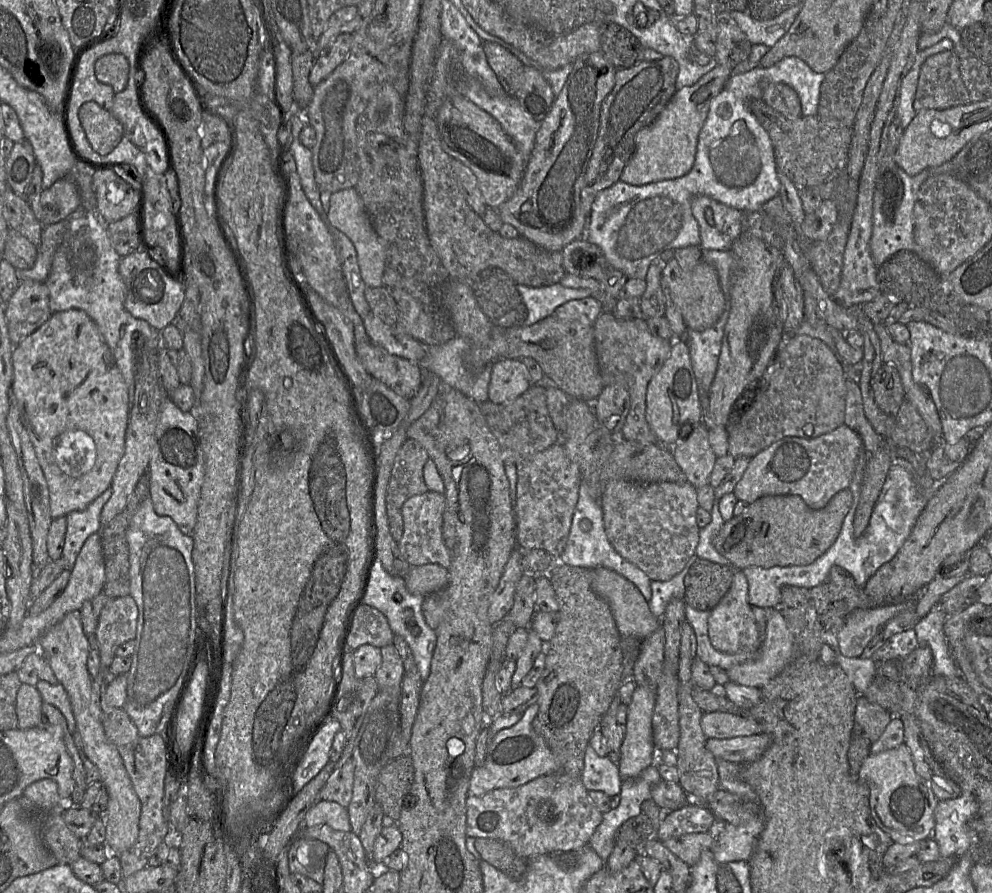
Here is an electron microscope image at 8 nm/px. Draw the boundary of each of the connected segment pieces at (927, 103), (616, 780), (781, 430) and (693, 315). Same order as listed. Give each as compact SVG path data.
M944 51L923 62L913 102L916 113L923 109L945 110L970 102L959 60L954 51Z
M589 745L585 750L581 780L588 791L602 791L609 797L617 796L621 791L618 765L608 756L599 756Z
M808 335L786 336L785 347L777 352L768 365L768 381L760 391L751 407L739 415L745 406L740 406L731 411L728 434L728 454L735 459L747 457L752 459L759 452L771 444L785 438L798 437L802 439L814 439L829 433L841 425L844 425L846 402L846 376L843 372L843 364L837 355L821 340Z
M672 259L664 266L662 278L687 330L704 331L718 321L724 310L725 299L717 271L712 265L701 259L691 271L683 271L677 260Z

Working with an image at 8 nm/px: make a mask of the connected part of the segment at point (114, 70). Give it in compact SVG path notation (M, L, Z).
M120 53L105 54L95 63L95 75L100 82L122 91L128 82L129 62Z

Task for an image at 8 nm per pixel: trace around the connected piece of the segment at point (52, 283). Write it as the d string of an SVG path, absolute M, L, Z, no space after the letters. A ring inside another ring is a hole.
M79 212L72 215L44 283L49 291L49 307L53 314L80 309L95 322L128 385L131 409L138 357L141 357L144 348L160 350L161 333L145 320L133 317L125 309L126 287L118 271L121 257L111 245L106 224L109 223L103 222L97 212ZM137 336L143 339L138 339Z

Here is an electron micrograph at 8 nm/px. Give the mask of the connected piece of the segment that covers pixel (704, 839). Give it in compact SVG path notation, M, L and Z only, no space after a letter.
M714 832L688 833L669 838L663 845L688 866L695 865L703 849L711 849L715 842Z

